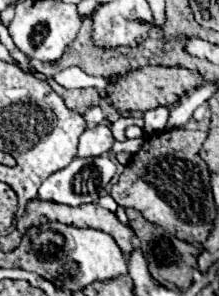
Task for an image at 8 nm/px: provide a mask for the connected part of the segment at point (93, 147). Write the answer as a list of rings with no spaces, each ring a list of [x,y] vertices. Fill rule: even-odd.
[[[96,125],[96,127],[88,127],[82,137],[80,137],[80,145],[78,145],[78,157],[98,157],[110,151],[114,139],[110,137],[110,129],[104,125]]]

